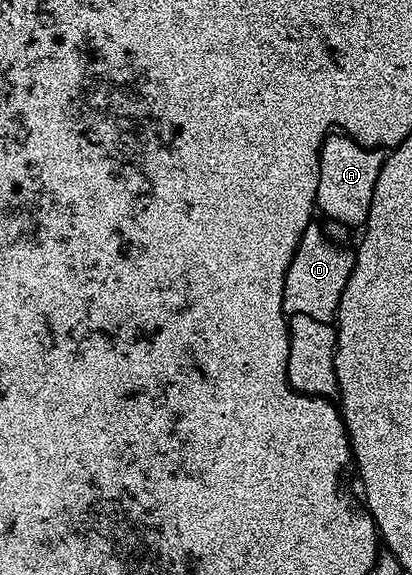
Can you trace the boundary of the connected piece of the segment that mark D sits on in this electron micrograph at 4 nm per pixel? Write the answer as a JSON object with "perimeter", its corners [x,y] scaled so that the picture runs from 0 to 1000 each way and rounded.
{"perimeter":[[[767,388],[750,390],[689,475],[684,527],[692,546],[752,548],[752,555],[803,560],[825,543],[830,506],[840,506],[835,482],[850,478],[845,468],[857,459],[859,450],[847,435],[803,426]]]}

